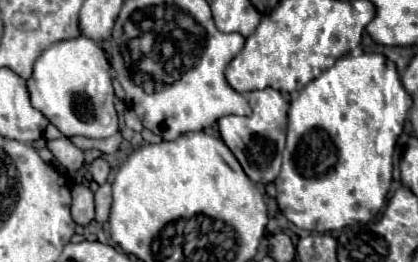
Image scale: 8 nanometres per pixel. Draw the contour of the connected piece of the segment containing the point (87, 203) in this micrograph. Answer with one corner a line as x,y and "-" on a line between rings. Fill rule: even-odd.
85,185
73,187
73,203
71,203
71,215
79,225
87,225
95,217
95,205
93,205
93,191

